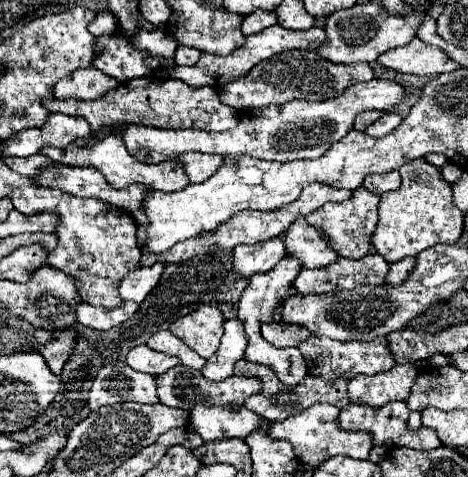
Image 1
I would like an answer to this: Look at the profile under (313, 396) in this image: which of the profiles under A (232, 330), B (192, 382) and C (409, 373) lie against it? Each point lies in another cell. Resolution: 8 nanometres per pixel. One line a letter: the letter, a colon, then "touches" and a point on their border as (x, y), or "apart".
A: touches (235, 364)
B: touches (256, 378)
C: touches (347, 392)

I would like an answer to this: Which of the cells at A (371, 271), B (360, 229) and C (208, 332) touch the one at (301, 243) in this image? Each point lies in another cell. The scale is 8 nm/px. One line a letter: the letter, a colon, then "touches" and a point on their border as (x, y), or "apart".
A: touches (321, 266)
B: touches (321, 236)
C: apart

